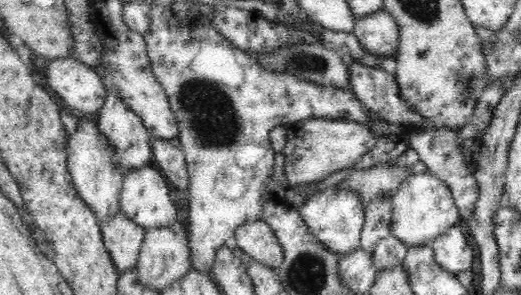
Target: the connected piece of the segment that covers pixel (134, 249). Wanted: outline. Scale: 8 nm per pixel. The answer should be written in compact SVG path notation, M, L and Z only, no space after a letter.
M121 210L112 220L101 223L100 228L105 248L111 254L117 275L121 278L137 265L146 231L129 221Z

